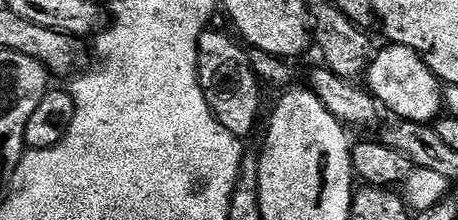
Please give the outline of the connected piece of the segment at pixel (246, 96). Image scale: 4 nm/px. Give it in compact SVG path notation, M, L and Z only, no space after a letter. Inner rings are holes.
M213 29L203 31L198 42L198 80L220 125L224 125L228 133L245 137L253 133L258 123L258 114L262 111L262 95L258 92L260 80L254 74L254 64L247 48L231 35Z

